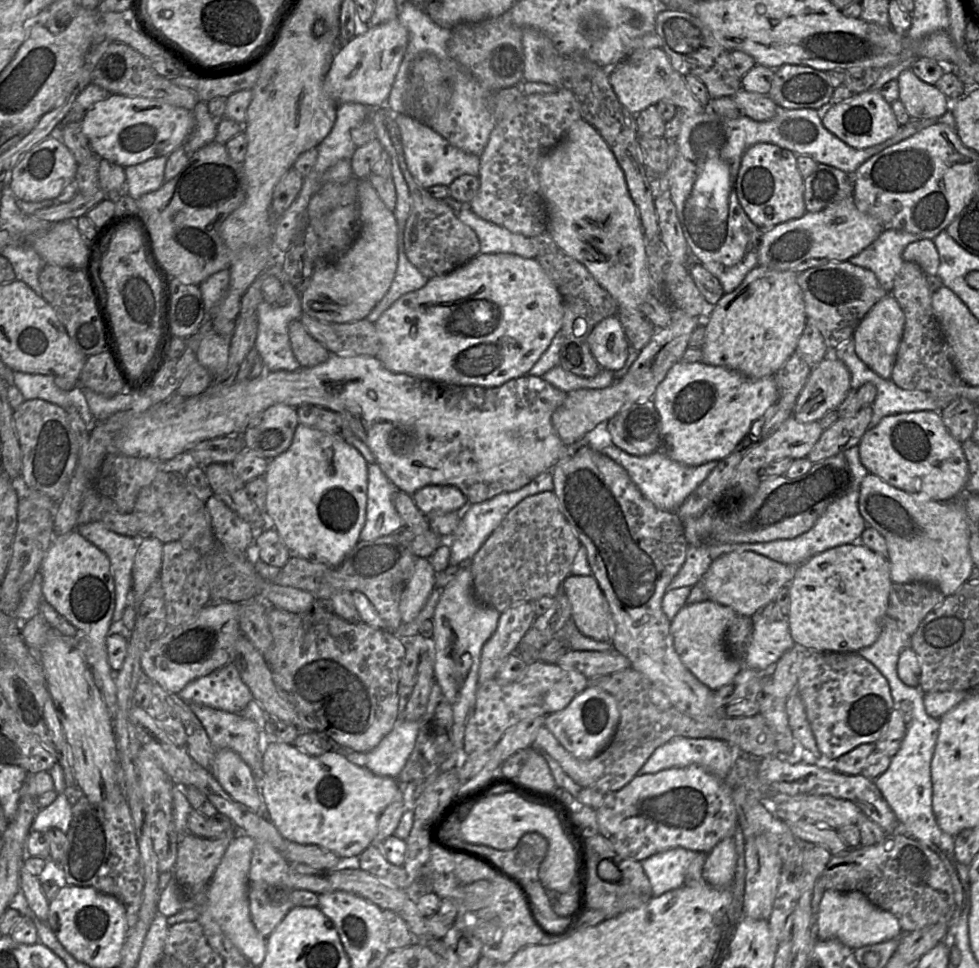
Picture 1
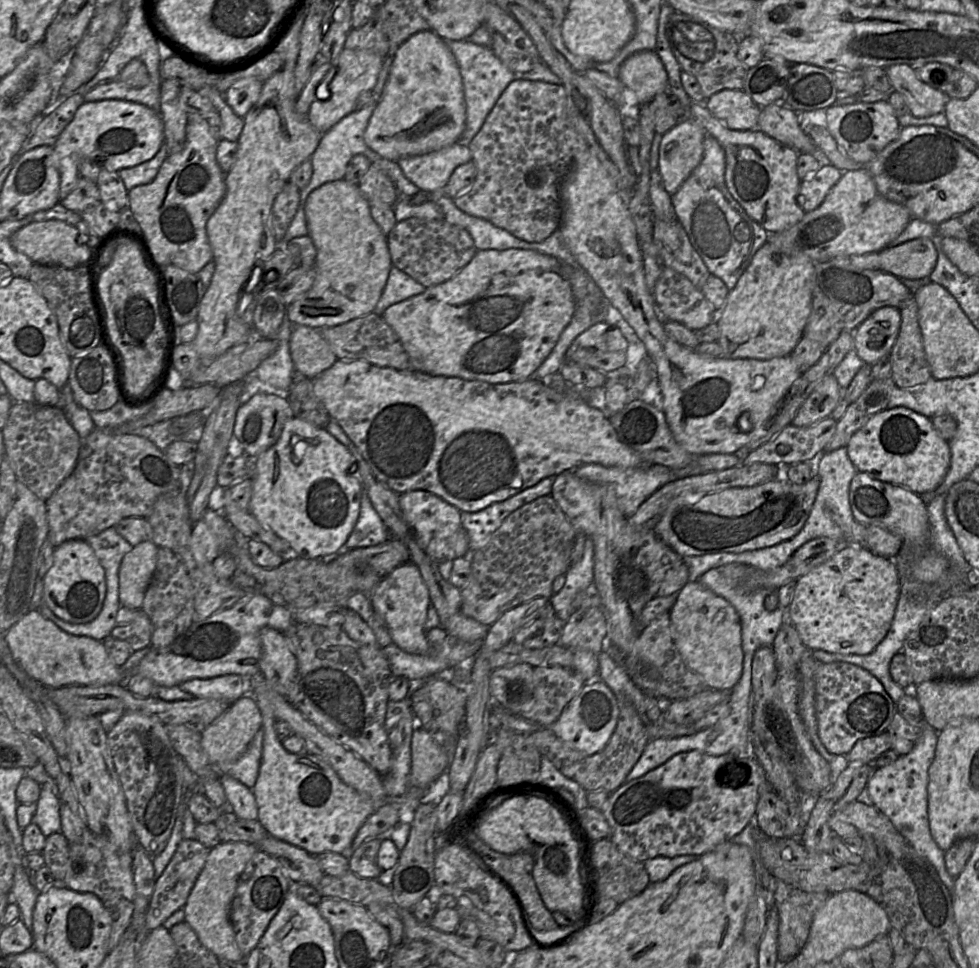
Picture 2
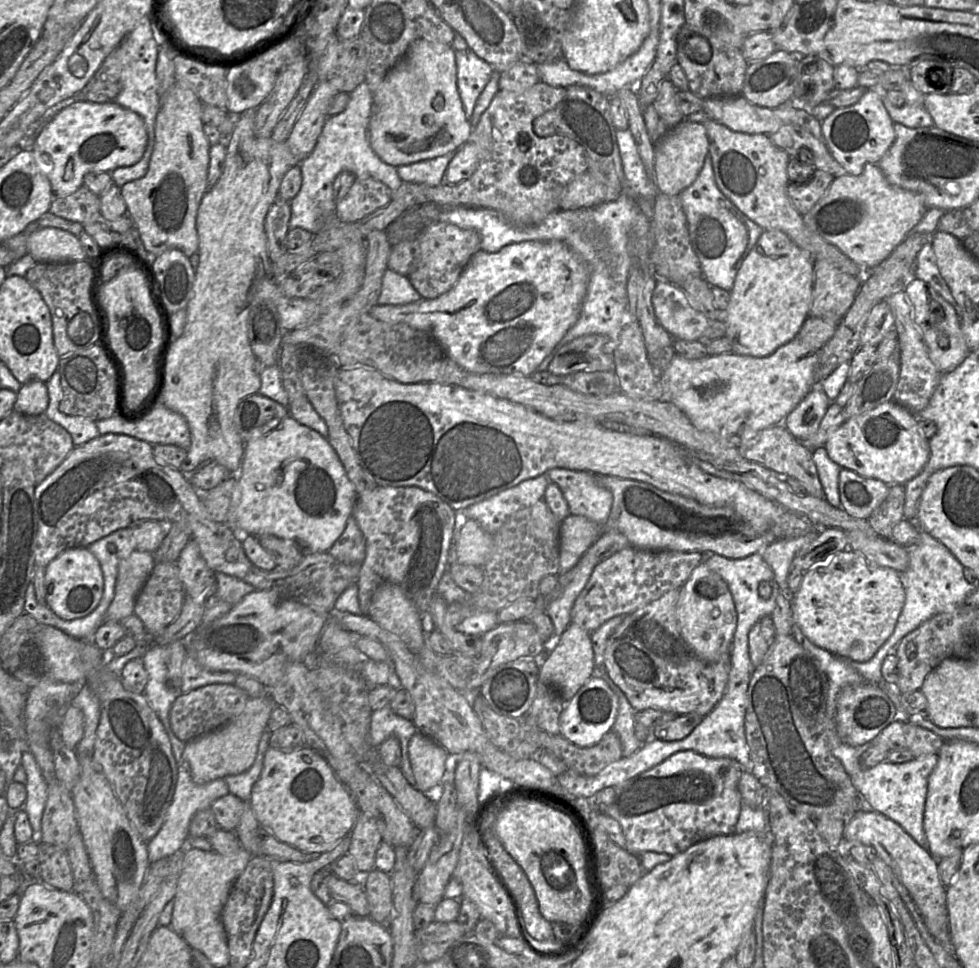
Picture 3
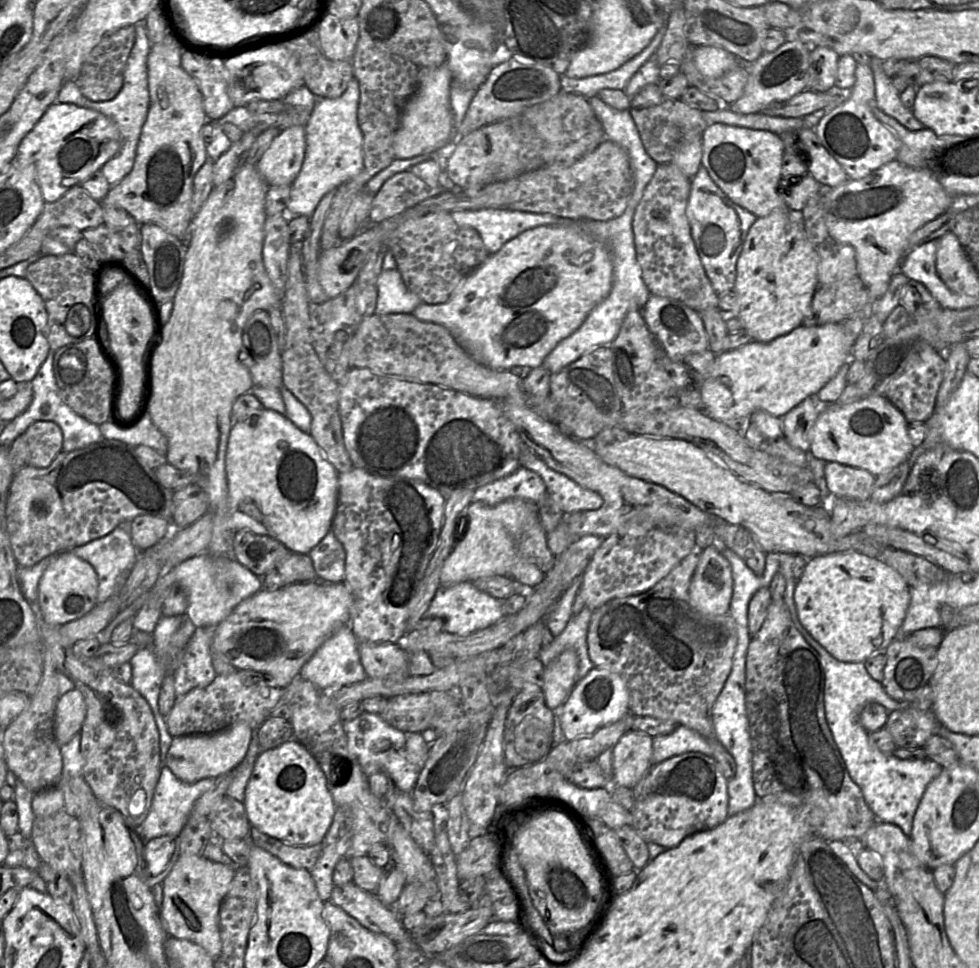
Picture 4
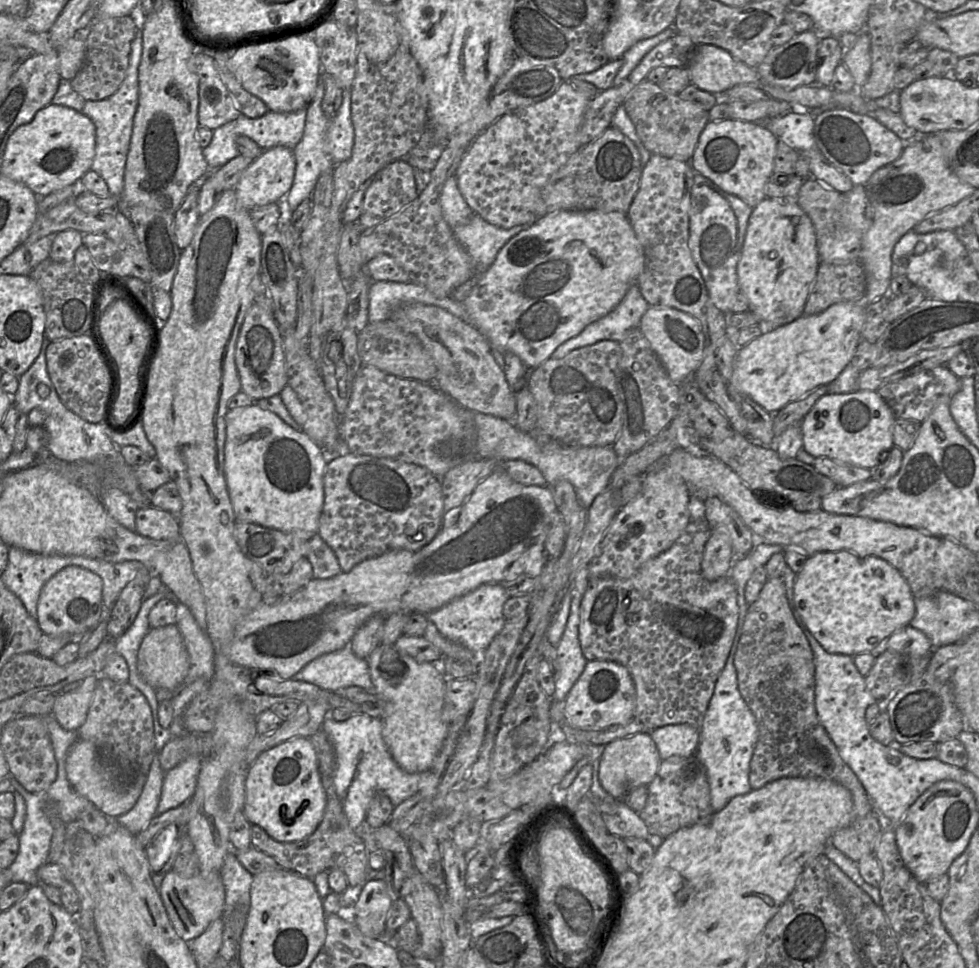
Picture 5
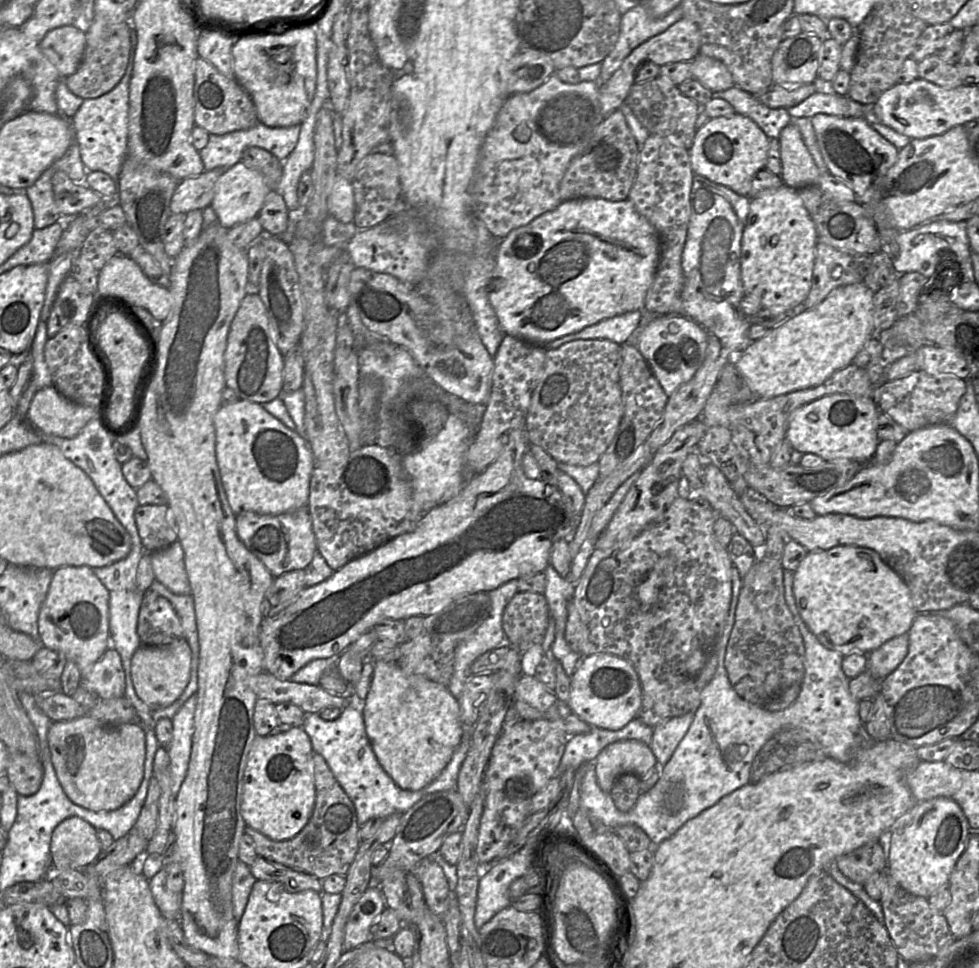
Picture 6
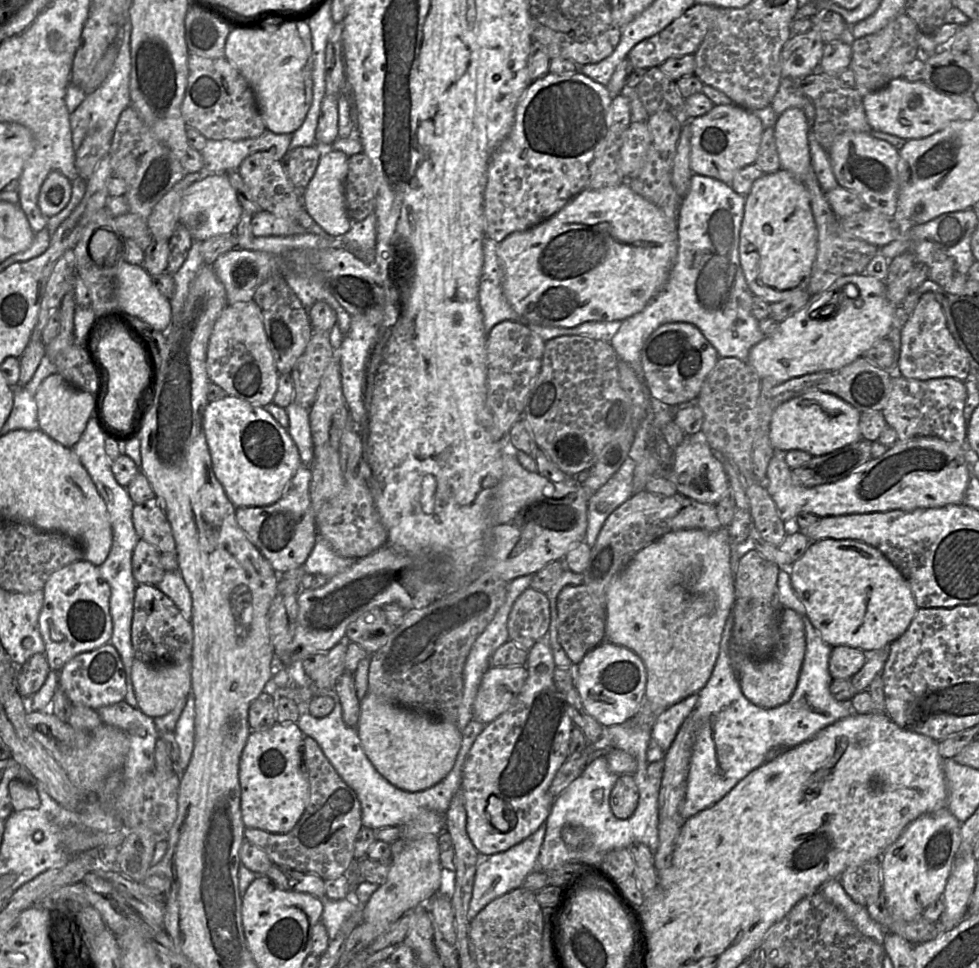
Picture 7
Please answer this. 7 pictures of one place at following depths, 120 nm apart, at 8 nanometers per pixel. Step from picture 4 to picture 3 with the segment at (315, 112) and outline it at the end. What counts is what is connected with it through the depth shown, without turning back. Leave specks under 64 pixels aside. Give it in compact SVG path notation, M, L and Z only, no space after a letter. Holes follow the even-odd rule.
M360 83L351 93L344 111L328 117L316 146L300 163L302 186L299 193L290 201L291 228L303 228L318 233L334 221L336 201L333 183L343 171L353 173L356 179L371 178L386 184L392 191L403 183L397 168L384 162L372 149L368 137L368 125L372 112L373 96L368 84Z

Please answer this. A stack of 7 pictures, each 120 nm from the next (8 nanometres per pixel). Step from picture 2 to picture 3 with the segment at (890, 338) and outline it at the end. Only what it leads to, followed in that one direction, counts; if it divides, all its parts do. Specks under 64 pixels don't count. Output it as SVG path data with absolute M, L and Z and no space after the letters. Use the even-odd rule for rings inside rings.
M877 303L869 314L861 336L861 346L877 347L894 330L894 317L888 303Z

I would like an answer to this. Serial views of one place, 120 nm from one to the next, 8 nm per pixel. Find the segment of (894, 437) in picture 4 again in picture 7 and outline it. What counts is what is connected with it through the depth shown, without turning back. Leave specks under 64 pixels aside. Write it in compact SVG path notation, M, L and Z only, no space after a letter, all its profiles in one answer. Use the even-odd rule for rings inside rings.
M822 391L808 392L781 404L770 422L774 451L801 450L812 457L823 456L863 439L859 428L861 412L839 397Z

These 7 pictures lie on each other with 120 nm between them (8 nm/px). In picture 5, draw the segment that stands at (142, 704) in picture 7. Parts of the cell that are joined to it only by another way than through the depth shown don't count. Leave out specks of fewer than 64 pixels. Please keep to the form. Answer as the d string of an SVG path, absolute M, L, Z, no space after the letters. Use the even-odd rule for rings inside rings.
M176 625L150 629L144 637L137 655L137 670L152 688L174 690L185 679L190 667L189 655Z

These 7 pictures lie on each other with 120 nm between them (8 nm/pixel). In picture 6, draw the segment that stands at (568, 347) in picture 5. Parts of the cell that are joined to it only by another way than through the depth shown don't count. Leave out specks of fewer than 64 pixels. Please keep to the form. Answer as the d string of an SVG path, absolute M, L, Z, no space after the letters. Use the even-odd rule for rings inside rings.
M635 310L605 319L579 332L554 339L543 346L545 350L554 349L570 341L588 339L607 339L623 345L638 327L642 313L643 310Z

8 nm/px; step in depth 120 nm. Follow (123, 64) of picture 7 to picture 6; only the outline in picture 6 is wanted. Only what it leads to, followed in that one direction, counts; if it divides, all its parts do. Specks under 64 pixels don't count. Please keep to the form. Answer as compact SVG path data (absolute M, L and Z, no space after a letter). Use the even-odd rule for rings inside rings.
M129 21L131 27L131 48L129 62L126 72L121 81L108 93L93 99L84 100L76 114L71 118L71 124L74 131L74 141L79 147L80 156L87 171L101 171L108 174L111 178L117 181L123 162L127 156L128 148L128 130L129 130L129 92L130 82L134 69L134 57L137 48L137 31L135 24Z

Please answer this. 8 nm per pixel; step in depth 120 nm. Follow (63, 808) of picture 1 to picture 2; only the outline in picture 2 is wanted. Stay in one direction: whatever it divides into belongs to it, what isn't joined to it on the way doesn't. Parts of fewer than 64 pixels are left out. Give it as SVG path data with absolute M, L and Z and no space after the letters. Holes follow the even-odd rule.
M54 782L40 784L40 796L36 802L37 808L32 822L37 824L45 837L60 831L60 800Z

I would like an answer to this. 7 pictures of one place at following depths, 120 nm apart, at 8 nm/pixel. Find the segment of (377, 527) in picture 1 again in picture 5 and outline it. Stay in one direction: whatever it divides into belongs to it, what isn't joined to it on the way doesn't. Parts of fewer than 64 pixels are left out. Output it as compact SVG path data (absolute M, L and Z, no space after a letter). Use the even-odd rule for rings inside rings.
M318 535L309 540L307 558L312 565L314 579L332 578L342 572L334 551Z

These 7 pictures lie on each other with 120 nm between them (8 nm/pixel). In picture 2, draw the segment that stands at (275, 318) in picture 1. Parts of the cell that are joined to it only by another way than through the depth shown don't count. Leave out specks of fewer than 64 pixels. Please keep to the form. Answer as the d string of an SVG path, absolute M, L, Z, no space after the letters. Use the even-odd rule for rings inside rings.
M285 317L274 337L279 342L277 350L256 369L254 375L261 384L260 392L287 398L297 374L289 346L293 327L294 324Z

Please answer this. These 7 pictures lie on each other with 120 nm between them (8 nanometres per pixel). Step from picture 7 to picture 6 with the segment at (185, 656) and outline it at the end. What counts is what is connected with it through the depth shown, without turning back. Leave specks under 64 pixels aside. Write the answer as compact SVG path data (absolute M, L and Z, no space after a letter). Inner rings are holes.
M144 592L137 634L143 645L160 647L184 638L184 629L173 605L156 592Z

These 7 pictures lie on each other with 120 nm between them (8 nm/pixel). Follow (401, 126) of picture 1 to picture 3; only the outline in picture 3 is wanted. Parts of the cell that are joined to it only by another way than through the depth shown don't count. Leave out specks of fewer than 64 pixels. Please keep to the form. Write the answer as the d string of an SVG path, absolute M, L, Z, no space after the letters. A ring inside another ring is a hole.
M454 152L396 168L403 182L438 186L445 182L445 172L453 156Z

